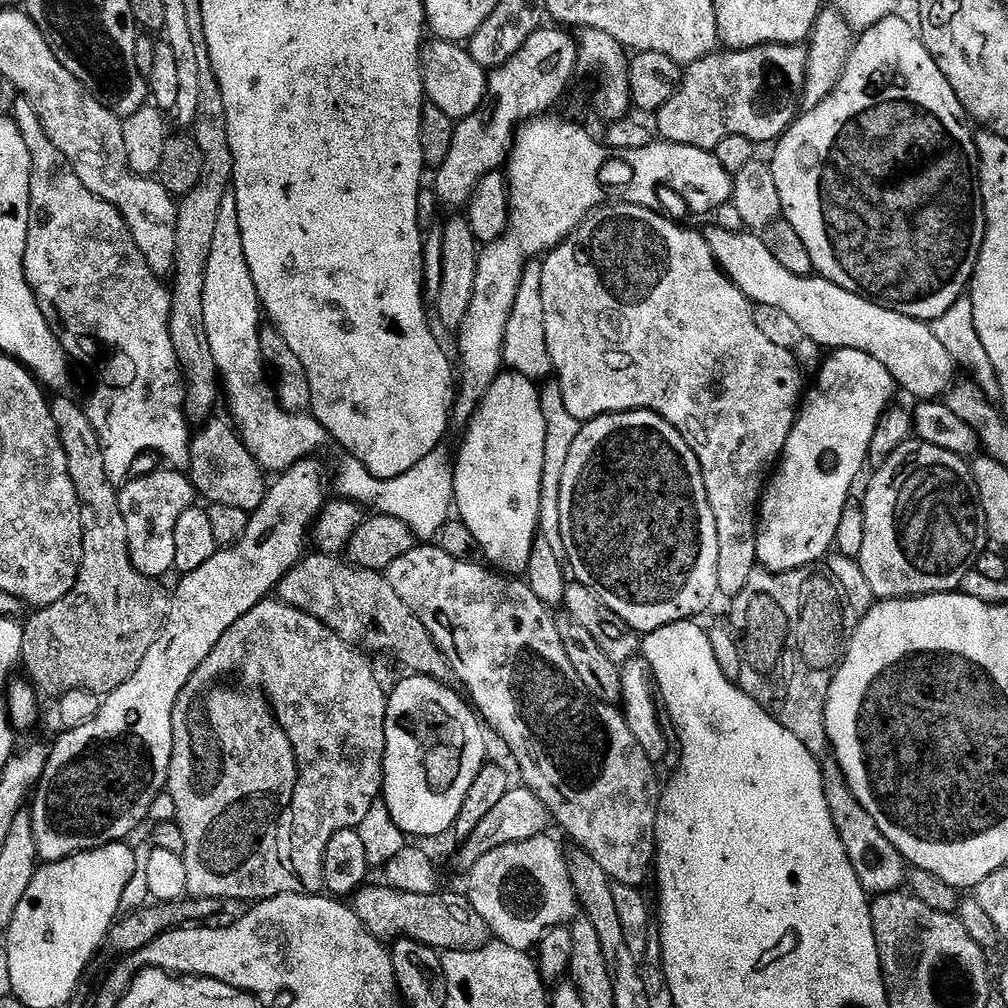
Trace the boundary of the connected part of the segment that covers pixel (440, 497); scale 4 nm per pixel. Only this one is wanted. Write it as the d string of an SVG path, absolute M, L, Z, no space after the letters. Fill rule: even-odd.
M440 455L427 456L423 464L406 470L406 474L402 474L398 478L390 478L389 480L383 480L374 474L370 474L370 470L366 470L366 466L354 458L345 459L344 469L336 476L336 488L340 491L337 493L345 500L353 500L356 504L364 505L365 509L371 510L373 513L389 516L390 518L402 518L402 522L406 522L410 526L412 533L416 535L417 541L435 541L439 537L442 526L454 512L451 472L454 464L449 457L447 460L446 457Z

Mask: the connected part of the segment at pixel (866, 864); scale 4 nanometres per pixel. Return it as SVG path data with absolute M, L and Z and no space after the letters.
M828 758L823 761L822 767L830 814L834 818L838 834L846 846L846 854L854 866L854 874L858 874L862 886L873 897L887 892L901 891L910 880L908 861L894 846L894 842L890 842L890 838L886 838L886 834L882 834L882 830L878 830L878 822L874 822L874 818L870 818L870 814L866 814L866 810L862 810L858 798L854 798L854 794L842 774L842 766L838 766L835 759Z

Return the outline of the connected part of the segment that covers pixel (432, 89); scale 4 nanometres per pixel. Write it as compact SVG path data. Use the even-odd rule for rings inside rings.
M429 39L420 53L420 69L424 79L427 103L438 106L454 121L470 118L482 106L488 89L488 72L474 62L467 47L451 44L449 40Z

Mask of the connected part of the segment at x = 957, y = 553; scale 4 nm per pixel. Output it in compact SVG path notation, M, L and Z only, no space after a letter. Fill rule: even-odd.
M913 438L902 446L898 446L898 450L894 450L894 454L886 458L883 466L875 469L871 474L873 475L872 481L869 482L868 489L864 492L864 501L862 501L866 518L866 538L862 542L862 554L858 559L862 566L862 574L866 574L866 582L870 582L870 590L874 590L877 601L906 600L909 596L932 596L935 592L957 591L961 582L966 578L966 574L975 569L978 558L990 544L986 514L982 510L982 502L974 482L971 463L958 454L950 454L950 450L942 450L938 446L930 446L926 442Z

